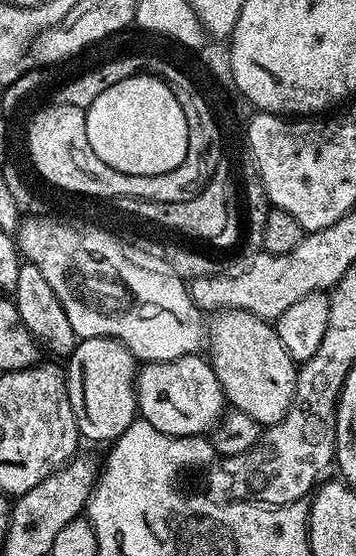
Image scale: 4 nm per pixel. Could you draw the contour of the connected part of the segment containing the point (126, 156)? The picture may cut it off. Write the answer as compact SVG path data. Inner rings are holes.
M150 73L130 74L127 80L119 80L119 84L111 84L99 92L99 96L88 103L85 123L87 140L91 140L95 156L99 156L103 164L115 168L115 172L123 172L127 176L159 176L179 168L179 164L183 164L183 156L187 156L187 116L183 116L183 108L179 108L175 92L167 88L162 78L154 78Z

